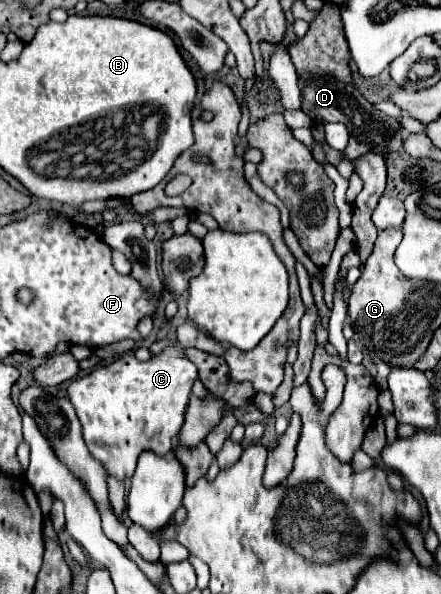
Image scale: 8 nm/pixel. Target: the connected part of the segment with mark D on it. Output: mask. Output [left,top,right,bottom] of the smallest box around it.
[298,77,402,177]

